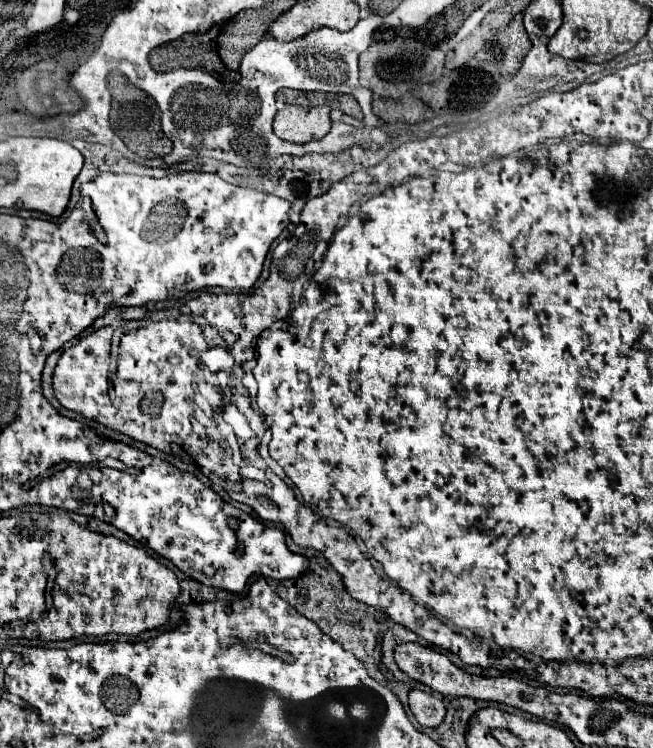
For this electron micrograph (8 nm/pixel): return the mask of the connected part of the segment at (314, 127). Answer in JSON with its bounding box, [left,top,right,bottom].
[273,104,331,144]

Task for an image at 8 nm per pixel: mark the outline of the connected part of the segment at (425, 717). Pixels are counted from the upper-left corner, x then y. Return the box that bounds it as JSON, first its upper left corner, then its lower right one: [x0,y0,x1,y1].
[409,690,445,728]

